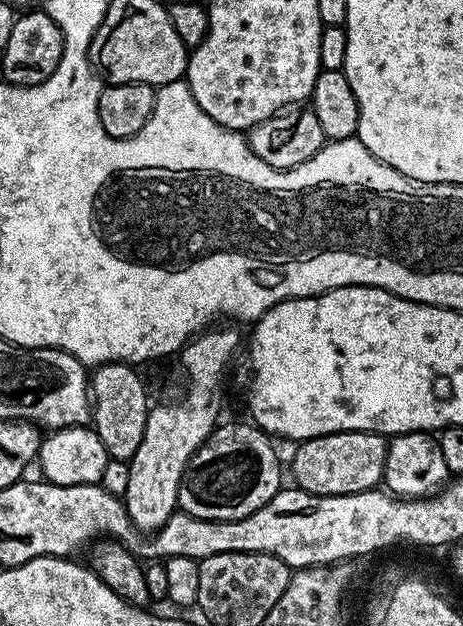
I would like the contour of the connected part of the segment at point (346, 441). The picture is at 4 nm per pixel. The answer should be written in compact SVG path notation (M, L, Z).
M335 432L299 441L292 456L295 487L312 496L349 496L371 492L384 479L388 445L378 432Z

